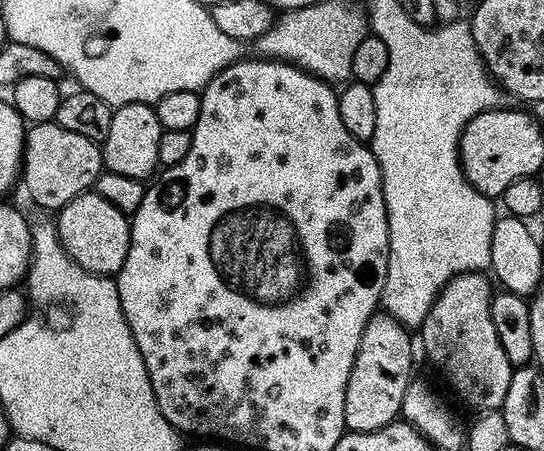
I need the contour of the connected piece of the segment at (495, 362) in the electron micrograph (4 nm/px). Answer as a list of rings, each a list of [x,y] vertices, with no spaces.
[[[463,271],[460,275],[455,275],[450,282],[448,282],[442,290],[438,293],[438,297],[434,301],[434,305],[430,309],[430,313],[424,319],[423,327],[419,328],[418,339],[424,342],[424,355],[433,363],[434,366],[440,370],[440,375],[445,379],[446,382],[452,386],[452,391],[465,403],[468,407],[473,407],[476,413],[485,413],[492,411],[500,411],[506,401],[506,389],[510,389],[510,377],[513,373],[513,365],[511,361],[506,357],[506,349],[502,349],[502,341],[498,341],[498,333],[494,333],[494,321],[490,321],[490,301],[494,294],[493,284],[488,284],[489,276],[487,274],[478,271]]]

